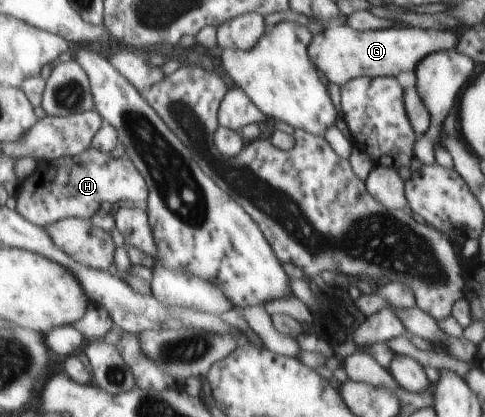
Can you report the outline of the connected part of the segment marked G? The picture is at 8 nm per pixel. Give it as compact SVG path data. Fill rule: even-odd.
M330 25L319 34L312 35L307 52L316 69L324 73L328 83L338 87L357 77L396 77L398 73L412 73L431 53L450 50L459 40L454 31L428 31L420 28L400 27L400 29L379 29L378 31L358 31L347 25Z

